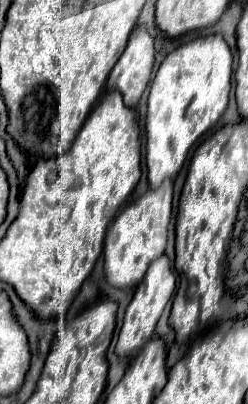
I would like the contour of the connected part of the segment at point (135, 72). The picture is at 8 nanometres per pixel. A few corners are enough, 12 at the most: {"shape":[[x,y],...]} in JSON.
{"shape":[[136,27],[108,77],[136,107],[154,67],[154,39]]}

